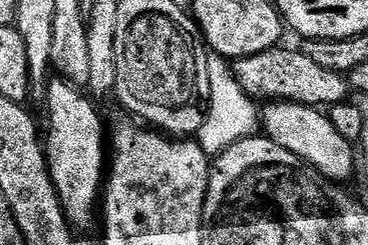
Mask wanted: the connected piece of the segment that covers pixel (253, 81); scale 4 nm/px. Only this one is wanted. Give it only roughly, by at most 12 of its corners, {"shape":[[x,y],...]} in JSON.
{"shape":[[276,46],[234,61],[248,96],[330,106],[340,73]]}

